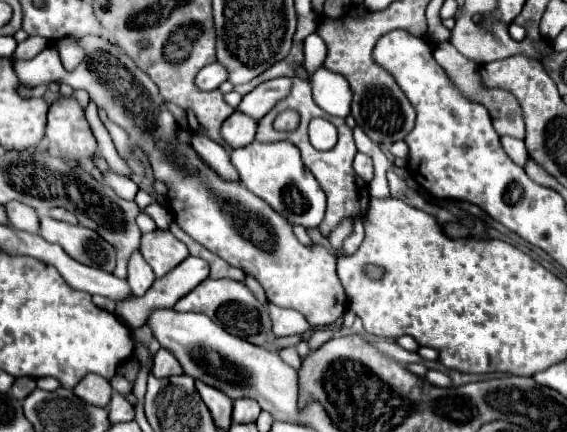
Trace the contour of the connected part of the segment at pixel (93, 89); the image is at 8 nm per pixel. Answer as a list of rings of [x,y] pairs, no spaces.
[[[86,35],[78,43],[86,55],[74,71],[64,69],[56,45],[50,45],[34,59],[18,61],[18,77],[34,87],[56,81],[66,83],[72,89],[84,89],[90,95],[90,101],[94,101],[98,109],[104,109],[108,119],[120,125],[132,137],[132,143],[144,151],[154,179],[168,187],[168,205],[172,207],[174,221],[184,233],[194,237],[194,241],[208,251],[218,253],[226,263],[254,277],[264,287],[270,303],[300,311],[310,327],[322,329],[336,321],[348,303],[336,275],[336,257],[320,245],[304,247],[296,239],[292,225],[268,207],[268,203],[258,199],[238,181],[222,179],[190,145],[178,143],[178,121],[166,107],[158,85],[124,55],[114,41],[102,35]]]

